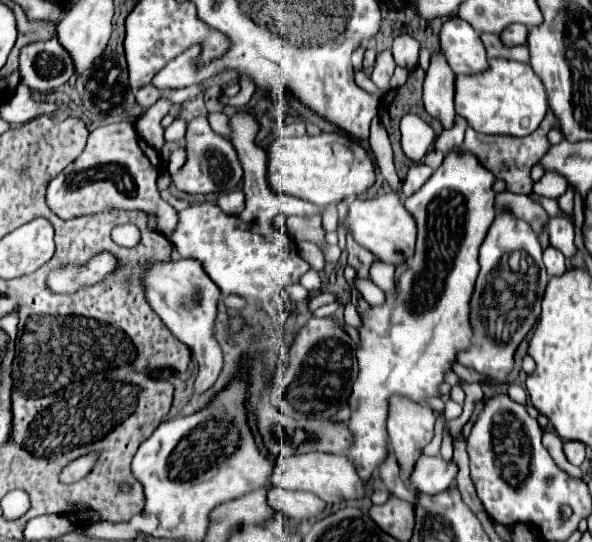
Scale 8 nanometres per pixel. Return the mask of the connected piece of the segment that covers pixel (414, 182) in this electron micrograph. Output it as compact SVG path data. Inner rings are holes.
M415 165L415 167L411 167L409 173L407 173L407 179L403 183L403 195L401 197L403 199L411 197L417 189L423 187L423 183L431 177L431 173L433 173L433 169L429 165Z

